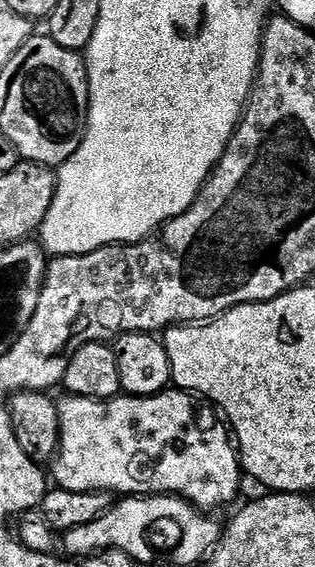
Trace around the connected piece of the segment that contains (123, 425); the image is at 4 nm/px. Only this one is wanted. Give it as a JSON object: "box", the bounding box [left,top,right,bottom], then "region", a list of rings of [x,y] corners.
{"box":[51,389,243,513],"region":[[[166,389],[159,395],[122,394],[118,398],[106,399],[104,401],[71,394],[66,394],[64,398],[65,400],[62,398],[57,405],[59,417],[61,418],[61,450],[57,452],[56,460],[51,467],[54,477],[57,478],[55,480],[56,486],[67,489],[68,491],[108,492],[117,497],[177,495],[180,499],[187,500],[188,503],[193,504],[194,507],[205,513],[213,513],[216,507],[225,507],[228,503],[236,501],[237,494],[241,491],[243,468],[239,458],[238,448],[231,442],[230,428],[223,422],[222,416],[215,413],[212,406],[198,401],[190,392],[180,389]]]}

